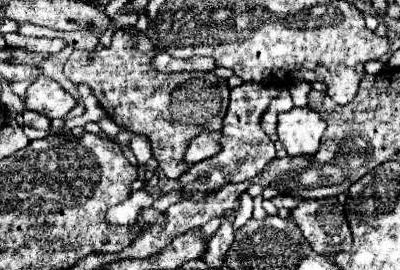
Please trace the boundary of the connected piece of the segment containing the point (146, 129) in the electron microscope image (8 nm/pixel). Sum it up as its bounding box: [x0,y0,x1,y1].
[65,29,229,179]

